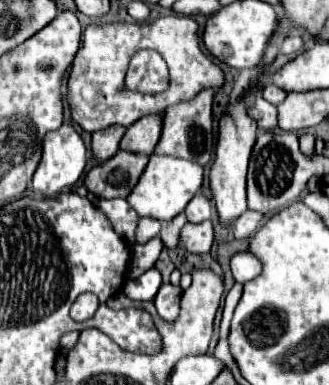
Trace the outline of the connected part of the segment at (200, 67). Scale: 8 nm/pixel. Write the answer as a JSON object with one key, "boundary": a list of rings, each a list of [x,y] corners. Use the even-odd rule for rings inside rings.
{"boundary":[[[165,16],[151,24],[103,24],[87,26],[83,32],[83,44],[77,52],[69,74],[69,108],[71,118],[87,132],[97,132],[101,128],[121,124],[131,126],[141,116],[161,112],[171,104],[183,102],[199,94],[203,88],[219,88],[223,84],[223,72],[215,66],[199,48],[197,22],[185,16]],[[139,48],[157,50],[171,74],[171,84],[161,94],[139,94],[125,88],[125,72],[131,56]]]}

